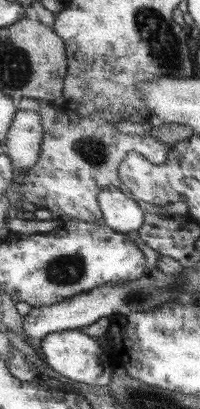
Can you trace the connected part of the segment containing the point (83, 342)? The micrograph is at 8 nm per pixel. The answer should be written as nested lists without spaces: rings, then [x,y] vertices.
[[[80,330],[52,333],[41,341],[41,349],[45,354],[45,361],[54,371],[74,381],[101,386],[107,386],[112,381],[110,370],[113,364],[106,352],[102,350],[96,339],[88,337]]]

